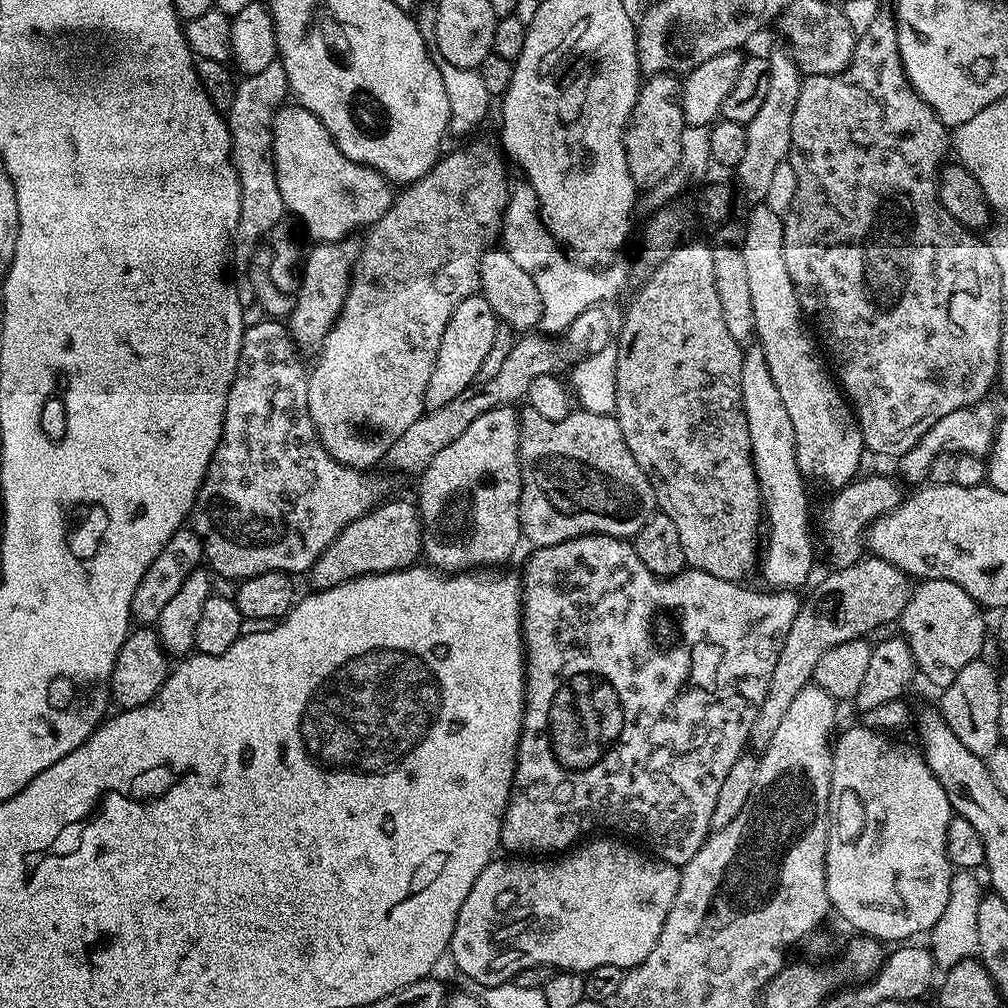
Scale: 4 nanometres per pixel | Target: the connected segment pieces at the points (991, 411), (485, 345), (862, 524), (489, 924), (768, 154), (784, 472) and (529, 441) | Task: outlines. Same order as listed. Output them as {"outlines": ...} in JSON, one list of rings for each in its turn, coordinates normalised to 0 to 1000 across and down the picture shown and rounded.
{"outlines":[[[[977,395],[963,401],[961,405],[946,407],[946,411],[938,411],[938,415],[931,415],[931,419],[927,419],[927,423],[923,423],[923,427],[919,427],[919,431],[911,435],[911,438],[907,438],[907,442],[903,442],[903,446],[899,446],[897,452],[892,453],[892,471],[898,477],[901,475],[905,482],[913,482],[921,476],[922,457],[933,448],[979,453],[988,434],[990,420],[990,408],[988,409],[982,398],[983,396]]],[[[473,292],[454,300],[454,308],[450,308],[446,319],[442,319],[442,331],[438,331],[438,343],[435,343],[435,355],[431,359],[430,369],[427,370],[427,383],[424,384],[421,392],[422,402],[426,406],[438,405],[442,403],[442,399],[450,399],[450,395],[465,388],[473,380],[472,372],[482,356],[482,351],[490,343],[493,324],[494,318],[490,308],[486,304],[486,300],[482,300],[479,292]]],[[[861,472],[858,476],[850,474],[824,489],[825,497],[813,516],[813,524],[818,528],[817,544],[821,547],[821,556],[826,564],[838,563],[855,555],[855,533],[863,521],[880,508],[886,508],[899,491],[898,485],[893,485],[894,477],[889,476],[881,472]]],[[[584,832],[582,835],[579,835],[584,835],[584,837],[576,836],[574,839],[568,840],[566,843],[561,844],[559,847],[553,848],[551,851],[500,851],[504,853],[489,851],[482,859],[482,863],[478,863],[478,867],[474,867],[474,875],[470,875],[470,879],[466,879],[466,887],[462,887],[462,895],[458,895],[458,903],[454,903],[454,915],[450,919],[450,927],[448,928],[448,935],[446,938],[446,952],[448,948],[449,954],[452,955],[453,962],[456,963],[458,967],[465,968],[465,970],[472,975],[472,978],[489,980],[495,976],[503,976],[511,973],[512,967],[515,966],[519,960],[534,958],[535,956],[545,956],[550,962],[582,962],[589,958],[613,958],[614,960],[622,962],[636,956],[641,950],[641,946],[645,946],[645,942],[649,942],[649,935],[653,935],[653,927],[657,927],[657,919],[661,915],[661,907],[665,907],[665,899],[669,899],[669,891],[673,887],[673,879],[675,878],[675,861],[670,857],[663,857],[659,853],[652,853],[650,849],[644,847],[642,844],[628,839],[626,836],[620,835],[618,832],[603,832],[607,833]]],[[[775,48],[761,53],[764,85],[760,85],[760,98],[756,100],[752,113],[748,113],[738,128],[738,152],[728,168],[731,181],[739,187],[738,194],[742,200],[754,200],[761,195],[758,193],[765,188],[766,182],[770,179],[770,170],[782,158],[784,117],[788,117],[788,105],[792,105],[796,72],[786,60],[785,51]]],[[[746,343],[739,348],[738,358],[736,359],[736,403],[740,411],[740,423],[744,423],[744,442],[746,443],[746,457],[748,458],[748,466],[752,474],[752,482],[754,483],[754,495],[756,497],[756,512],[760,517],[760,535],[756,540],[756,555],[752,560],[752,567],[758,570],[758,575],[763,584],[766,585],[794,585],[798,578],[803,578],[802,570],[806,567],[806,532],[802,529],[802,488],[800,477],[794,470],[794,463],[790,457],[790,439],[788,438],[788,423],[784,419],[784,411],[780,408],[780,402],[776,400],[776,391],[772,391],[772,383],[768,383],[768,375],[764,375],[764,363],[760,363],[760,355],[758,349],[753,343]]],[[[521,404],[516,414],[516,526],[521,537],[524,536],[532,544],[550,542],[554,538],[568,536],[574,532],[613,532],[629,534],[641,522],[641,518],[651,507],[651,491],[647,480],[641,474],[637,462],[629,458],[629,450],[625,450],[625,442],[621,442],[621,435],[617,435],[617,423],[613,423],[610,412],[589,411],[578,407],[568,407],[558,419],[546,419],[546,415],[538,415],[538,411],[529,405]]]]}

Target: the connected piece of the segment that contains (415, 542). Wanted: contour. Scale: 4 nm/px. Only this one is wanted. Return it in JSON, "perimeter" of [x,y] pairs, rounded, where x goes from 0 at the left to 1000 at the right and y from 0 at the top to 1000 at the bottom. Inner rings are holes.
{"perimeter":[[[382,495],[373,501],[369,507],[359,514],[347,518],[337,527],[337,533],[327,542],[323,542],[321,549],[312,558],[308,568],[309,582],[316,585],[330,583],[339,577],[347,577],[356,571],[370,571],[376,567],[393,567],[397,563],[410,563],[418,555],[421,546],[421,520],[417,516],[417,505],[405,496]]]}

